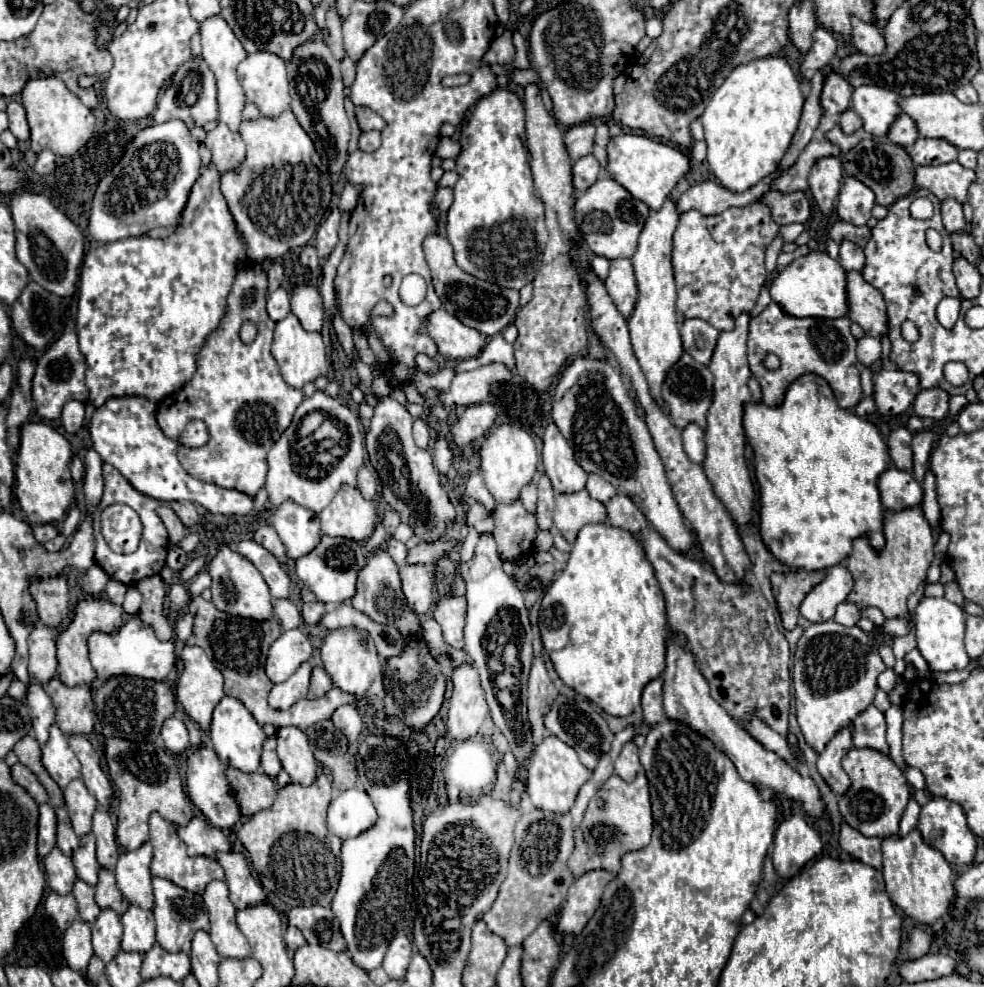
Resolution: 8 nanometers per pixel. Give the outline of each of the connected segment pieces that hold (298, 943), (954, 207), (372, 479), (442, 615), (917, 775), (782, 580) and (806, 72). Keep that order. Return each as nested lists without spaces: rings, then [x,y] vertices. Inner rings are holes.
[[[289,926],[287,932],[285,932],[285,942],[287,942],[289,950],[297,950],[297,948],[301,948],[305,944],[305,938],[303,938],[303,934],[301,934],[299,928]]]
[[[945,198],[941,202],[941,216],[943,216],[943,226],[947,232],[963,232],[965,230],[963,205],[955,199]]]
[[[361,466],[359,474],[357,474],[357,488],[367,500],[373,500],[377,496],[377,474],[373,470]]]
[[[441,598],[435,606],[433,618],[443,628],[443,638],[453,648],[463,648],[463,626],[465,626],[467,602],[465,598]]]
[[[905,766],[903,776],[907,778],[907,782],[909,782],[909,784],[911,784],[915,790],[925,790],[925,778],[923,778],[923,774],[921,774],[917,768]]]
[[[795,570],[795,572],[773,572],[771,586],[781,614],[785,630],[793,630],[799,624],[799,606],[807,592],[825,578],[823,570]]]
[[[817,28],[813,34],[813,46],[807,52],[803,64],[801,64],[801,78],[807,84],[811,80],[811,76],[815,74],[815,70],[823,68],[825,64],[831,62],[831,58],[837,52],[837,36],[827,30],[827,28]]]

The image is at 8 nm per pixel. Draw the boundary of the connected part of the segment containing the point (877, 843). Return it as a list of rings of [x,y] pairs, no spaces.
[[[841,824],[839,846],[845,854],[881,870],[881,838],[867,838],[849,824]]]

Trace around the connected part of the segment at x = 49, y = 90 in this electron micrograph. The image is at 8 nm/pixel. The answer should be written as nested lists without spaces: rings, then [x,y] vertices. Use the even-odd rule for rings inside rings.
[[[57,76],[31,78],[21,92],[21,102],[27,110],[27,120],[31,126],[31,150],[35,154],[49,148],[59,156],[75,156],[95,132],[93,112]]]

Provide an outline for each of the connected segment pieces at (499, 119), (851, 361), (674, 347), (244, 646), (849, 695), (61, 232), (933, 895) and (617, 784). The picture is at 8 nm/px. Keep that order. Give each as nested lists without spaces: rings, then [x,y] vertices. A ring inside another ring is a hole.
[[[497,88],[493,90],[489,96],[481,98],[473,110],[471,110],[471,118],[469,122],[461,128],[461,136],[459,136],[459,142],[463,146],[459,158],[457,158],[457,174],[459,174],[459,180],[455,184],[455,200],[447,212],[447,240],[451,242],[453,250],[455,250],[455,260],[459,264],[459,268],[479,280],[485,280],[485,282],[491,282],[491,284],[497,284],[497,286],[503,286],[503,288],[513,288],[513,290],[521,290],[525,284],[533,282],[535,274],[539,274],[541,270],[541,248],[543,244],[547,242],[547,228],[545,228],[545,216],[543,216],[543,202],[535,196],[535,188],[533,188],[533,174],[531,174],[531,154],[527,150],[527,144],[525,144],[525,108],[521,104],[521,100],[509,92],[507,88]]]
[[[771,302],[769,308],[751,318],[747,340],[749,366],[763,388],[763,402],[767,406],[779,406],[783,402],[787,386],[791,386],[791,382],[795,382],[799,376],[813,372],[829,382],[841,408],[855,408],[863,398],[863,392],[859,382],[861,366],[855,356],[857,340],[853,338],[849,326],[851,322],[847,318],[795,318],[791,314],[785,314],[777,302]],[[767,354],[775,354],[781,360],[781,366],[777,370],[767,370],[763,366],[763,358]]]
[[[667,198],[663,208],[659,212],[649,212],[649,218],[645,222],[645,228],[639,236],[639,246],[637,252],[633,254],[631,262],[635,268],[635,278],[639,286],[639,300],[635,304],[635,310],[631,318],[627,320],[629,324],[629,336],[631,336],[631,346],[635,352],[635,358],[639,360],[639,366],[647,378],[649,392],[653,400],[657,402],[659,408],[665,410],[665,402],[659,394],[663,386],[663,378],[667,376],[667,370],[681,358],[683,346],[681,346],[681,336],[679,336],[679,324],[675,320],[675,280],[673,280],[673,270],[671,270],[671,246],[673,246],[673,232],[677,228],[679,214],[675,208],[675,202]]]
[[[201,596],[195,598],[189,608],[187,608],[193,618],[195,618],[195,626],[193,626],[193,636],[189,638],[187,644],[191,646],[201,646],[207,656],[217,664],[217,668],[221,670],[221,674],[225,676],[225,694],[233,696],[237,700],[241,700],[245,704],[245,708],[253,714],[253,718],[265,726],[265,724],[273,724],[273,726],[295,726],[299,730],[305,730],[307,726],[313,726],[315,722],[321,720],[329,720],[331,714],[345,704],[357,704],[361,698],[353,696],[353,694],[343,694],[339,688],[329,690],[323,698],[317,700],[299,700],[297,704],[293,704],[289,710],[273,710],[267,704],[267,696],[273,688],[273,682],[267,678],[265,674],[265,658],[269,652],[269,646],[279,638],[281,630],[279,624],[275,620],[267,620],[267,622],[255,622],[255,620],[241,620],[241,618],[229,618],[225,612],[219,612],[213,602],[203,600]]]
[[[833,620],[809,624],[797,642],[793,662],[793,686],[795,686],[795,710],[799,728],[807,744],[815,752],[823,752],[827,742],[843,728],[849,728],[853,720],[873,704],[877,676],[887,670],[871,636],[861,628],[839,626]]]
[[[19,192],[11,198],[11,214],[17,232],[17,258],[27,266],[29,276],[47,292],[57,296],[73,296],[79,278],[79,266],[85,254],[85,240],[79,228],[43,194]]]
[[[919,830],[909,832],[905,838],[895,838],[895,836],[885,838],[883,848],[885,848],[885,886],[891,896],[891,902],[895,906],[899,906],[917,924],[933,926],[941,916],[945,916],[949,912],[949,908],[955,900],[955,886],[953,886],[955,880],[947,880],[947,864],[943,864],[943,856],[921,840]]]
[[[641,772],[633,782],[625,782],[619,776],[611,776],[599,792],[591,798],[581,826],[575,830],[575,850],[567,862],[573,878],[591,870],[607,870],[617,874],[621,870],[621,856],[631,850],[641,850],[649,844],[653,830],[651,802],[647,778]]]

